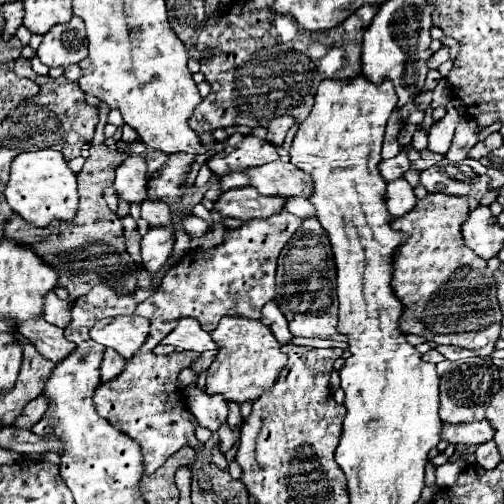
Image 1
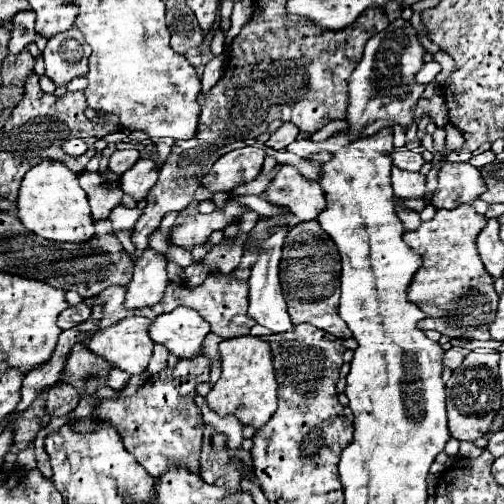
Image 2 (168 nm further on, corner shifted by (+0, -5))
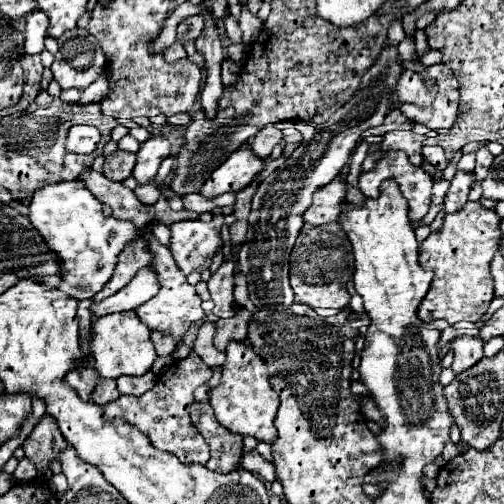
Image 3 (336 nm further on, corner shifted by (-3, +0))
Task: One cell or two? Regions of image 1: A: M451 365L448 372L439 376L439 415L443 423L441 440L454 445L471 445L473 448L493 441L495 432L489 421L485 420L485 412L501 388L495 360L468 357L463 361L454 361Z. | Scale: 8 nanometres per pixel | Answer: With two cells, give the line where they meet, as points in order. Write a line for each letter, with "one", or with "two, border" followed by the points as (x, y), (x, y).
A: two, border (484, 419), (467, 423), (443, 423)

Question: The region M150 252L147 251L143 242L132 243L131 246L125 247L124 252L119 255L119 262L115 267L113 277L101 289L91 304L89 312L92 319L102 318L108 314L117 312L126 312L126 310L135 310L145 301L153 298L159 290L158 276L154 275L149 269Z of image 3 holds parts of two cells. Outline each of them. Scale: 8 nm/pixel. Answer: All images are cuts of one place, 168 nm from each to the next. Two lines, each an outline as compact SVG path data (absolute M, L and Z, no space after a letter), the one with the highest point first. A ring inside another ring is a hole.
M143 242L132 243L131 246L125 247L124 252L119 255L119 262L115 267L113 277L101 289L94 301L100 301L113 293L118 292L134 278L137 272L145 268L151 259L150 252L147 251Z
M147 265L140 272L137 272L129 284L118 292L100 301L92 300L89 305L89 312L94 320L108 314L135 310L145 301L153 298L158 290L158 276L154 275Z

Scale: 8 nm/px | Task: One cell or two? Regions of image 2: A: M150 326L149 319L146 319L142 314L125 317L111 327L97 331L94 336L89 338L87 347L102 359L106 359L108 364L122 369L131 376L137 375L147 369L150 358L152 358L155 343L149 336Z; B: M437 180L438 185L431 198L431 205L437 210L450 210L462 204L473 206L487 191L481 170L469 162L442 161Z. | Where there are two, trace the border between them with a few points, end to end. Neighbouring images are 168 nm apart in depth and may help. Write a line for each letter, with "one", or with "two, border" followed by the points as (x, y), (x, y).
A: one
B: one

